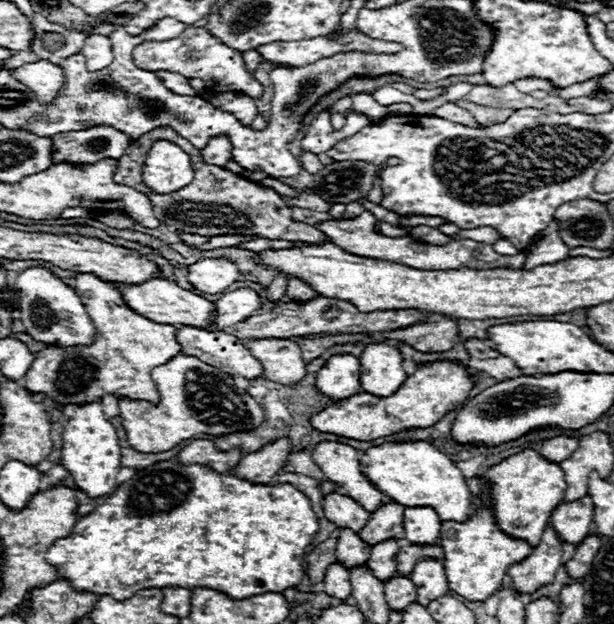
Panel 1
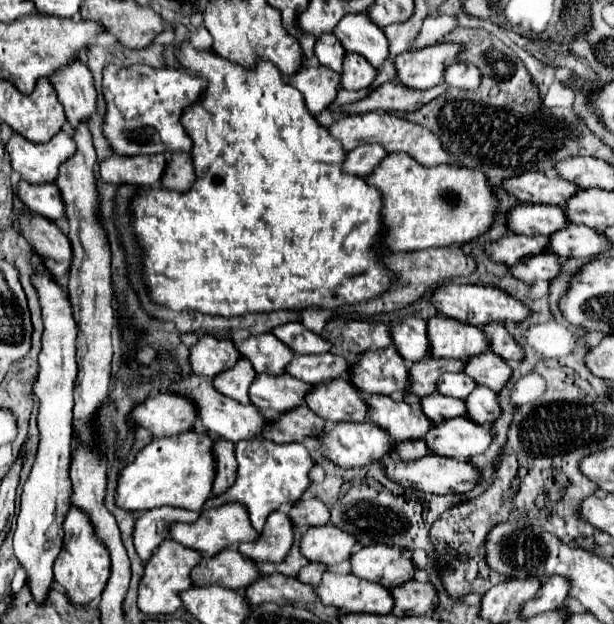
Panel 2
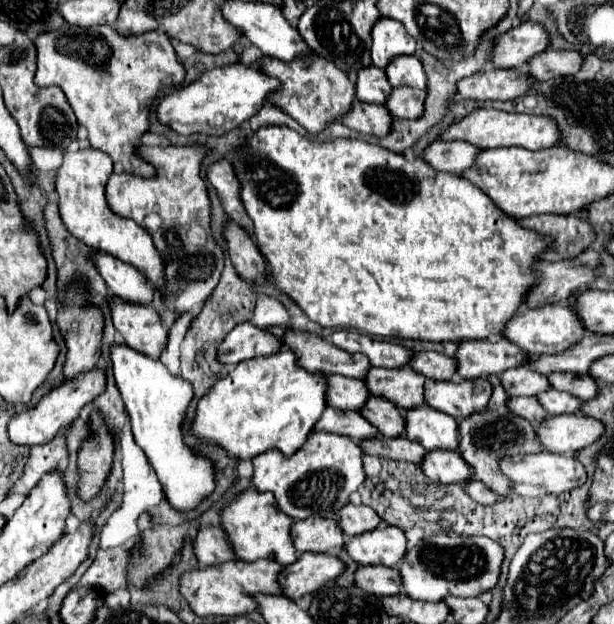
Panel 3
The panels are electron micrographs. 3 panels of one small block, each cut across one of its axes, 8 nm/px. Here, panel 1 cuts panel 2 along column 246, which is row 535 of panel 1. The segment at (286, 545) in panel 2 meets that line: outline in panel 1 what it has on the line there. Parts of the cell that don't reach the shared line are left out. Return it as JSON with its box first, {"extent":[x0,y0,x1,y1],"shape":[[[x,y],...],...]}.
{"extent":[508,524,562,592],"shape":[[[548,524],[542,540],[534,546],[532,554],[522,562],[508,568],[508,576],[518,592],[536,592],[540,586],[550,584],[556,576],[558,566],[562,564],[562,542],[554,528]]]}

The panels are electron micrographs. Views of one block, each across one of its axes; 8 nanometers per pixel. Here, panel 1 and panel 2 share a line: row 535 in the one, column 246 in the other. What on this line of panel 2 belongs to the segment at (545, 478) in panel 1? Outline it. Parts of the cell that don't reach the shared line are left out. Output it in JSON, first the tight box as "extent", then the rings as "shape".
{"extent":[170,502,260,556],"shape":[[[226,502],[222,506],[216,508],[208,508],[200,514],[200,518],[196,522],[190,524],[182,524],[176,522],[170,528],[170,538],[180,542],[186,548],[194,548],[198,550],[202,556],[214,556],[218,552],[222,552],[228,546],[236,546],[242,542],[254,542],[260,534],[254,530],[250,518],[248,518],[248,510],[246,506],[240,506],[240,502]]]}

